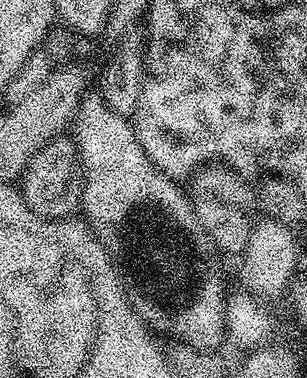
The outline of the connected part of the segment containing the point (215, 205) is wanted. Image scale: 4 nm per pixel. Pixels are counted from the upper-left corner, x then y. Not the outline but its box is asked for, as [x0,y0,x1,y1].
[186,164,258,255]

